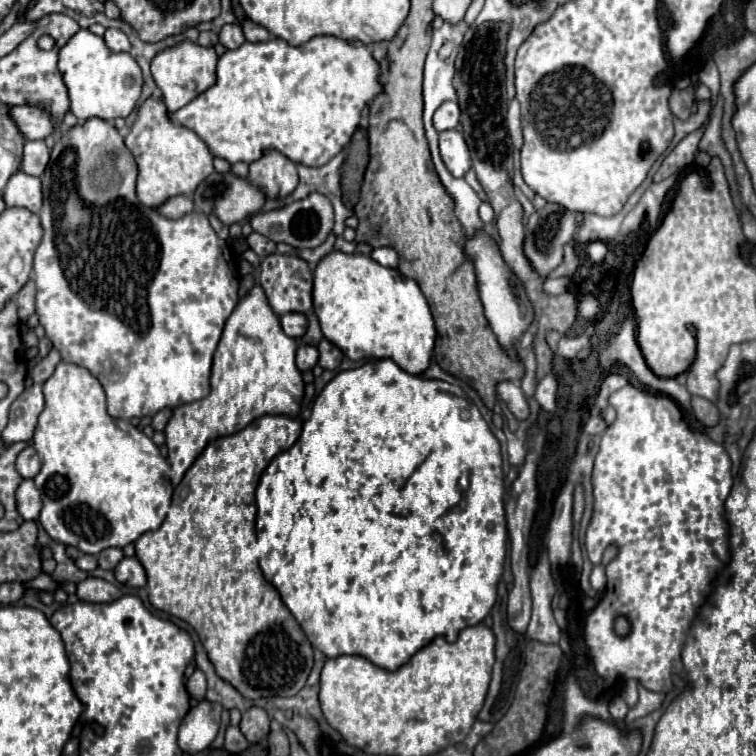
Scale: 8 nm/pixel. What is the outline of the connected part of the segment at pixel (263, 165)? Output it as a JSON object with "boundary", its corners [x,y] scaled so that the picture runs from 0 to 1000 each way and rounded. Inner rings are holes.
{"boundary":[[[360,197],[347,210],[331,216],[328,239],[341,247],[352,263],[378,263],[394,247],[394,229],[386,213]]]}

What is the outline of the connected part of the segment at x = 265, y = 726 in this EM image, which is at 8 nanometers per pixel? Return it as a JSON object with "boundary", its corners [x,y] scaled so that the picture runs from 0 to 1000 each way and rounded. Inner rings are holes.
{"boundary":[[[331,935],[317,954],[317,964],[328,983],[344,983],[354,975],[357,970],[357,948],[349,938],[344,935]]]}

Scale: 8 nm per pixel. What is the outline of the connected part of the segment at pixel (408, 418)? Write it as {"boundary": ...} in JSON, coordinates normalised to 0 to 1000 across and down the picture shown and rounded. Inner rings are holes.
{"boundary":[[[497,475],[497,478],[487,478],[479,485],[463,488],[463,491],[452,491],[447,493],[418,525],[415,538],[413,538],[413,549],[407,557],[402,557],[399,562],[399,573],[394,578],[394,583],[389,586],[389,591],[384,591],[381,597],[365,602],[357,615],[352,618],[344,642],[339,647],[339,671],[341,671],[341,681],[339,681],[339,708],[341,708],[341,726],[344,726],[344,753],[349,758],[349,766],[368,779],[376,800],[384,806],[384,811],[392,816],[392,821],[397,824],[399,835],[405,837],[407,848],[413,851],[413,856],[423,858],[431,869],[450,869],[450,866],[479,866],[487,874],[492,874],[495,880],[511,885],[511,888],[521,888],[526,882],[532,882],[550,861],[556,861],[558,856],[563,856],[571,845],[577,843],[590,843],[593,848],[603,848],[606,837],[622,827],[632,827],[651,806],[651,800],[656,798],[656,776],[659,776],[659,766],[664,761],[664,747],[667,747],[667,737],[669,737],[669,681],[667,681],[667,628],[664,628],[664,602],[661,602],[661,589],[659,581],[651,575],[646,560],[638,554],[632,538],[614,528],[614,525],[603,525],[590,515],[598,512],[595,507],[587,504],[577,504],[577,501],[563,501],[563,499],[550,499],[542,496],[537,491],[532,491],[519,475]]]}

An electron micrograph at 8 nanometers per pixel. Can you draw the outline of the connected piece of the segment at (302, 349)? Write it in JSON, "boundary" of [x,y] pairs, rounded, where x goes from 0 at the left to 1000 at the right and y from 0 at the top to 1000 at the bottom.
{"boundary":[[[397,456],[392,467],[392,483],[397,491],[413,488],[421,478],[421,459],[418,456]]]}

